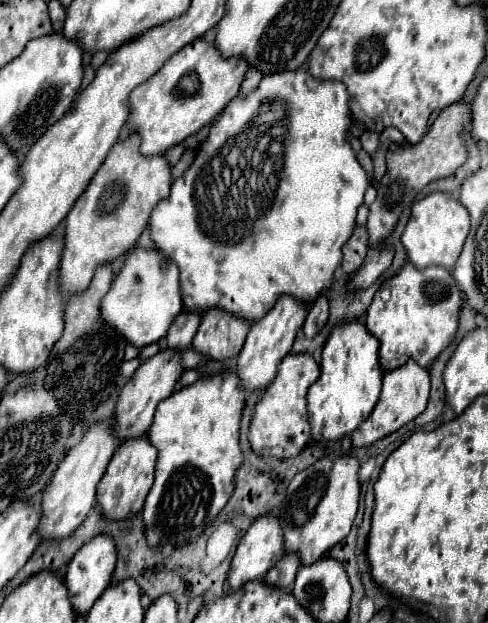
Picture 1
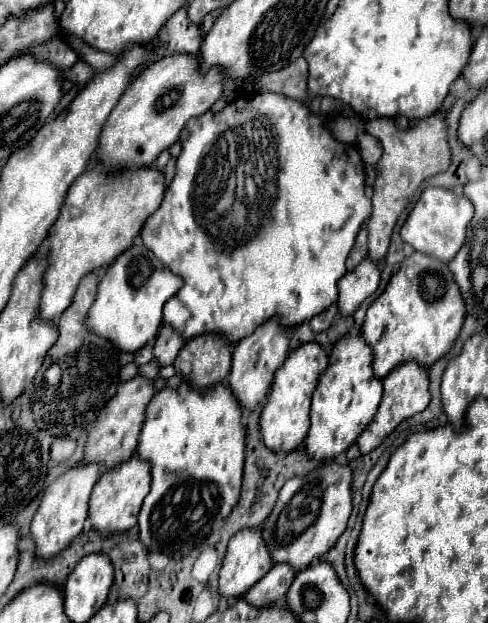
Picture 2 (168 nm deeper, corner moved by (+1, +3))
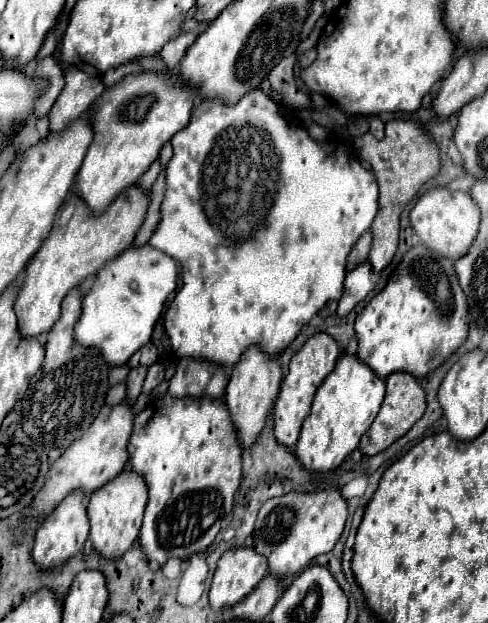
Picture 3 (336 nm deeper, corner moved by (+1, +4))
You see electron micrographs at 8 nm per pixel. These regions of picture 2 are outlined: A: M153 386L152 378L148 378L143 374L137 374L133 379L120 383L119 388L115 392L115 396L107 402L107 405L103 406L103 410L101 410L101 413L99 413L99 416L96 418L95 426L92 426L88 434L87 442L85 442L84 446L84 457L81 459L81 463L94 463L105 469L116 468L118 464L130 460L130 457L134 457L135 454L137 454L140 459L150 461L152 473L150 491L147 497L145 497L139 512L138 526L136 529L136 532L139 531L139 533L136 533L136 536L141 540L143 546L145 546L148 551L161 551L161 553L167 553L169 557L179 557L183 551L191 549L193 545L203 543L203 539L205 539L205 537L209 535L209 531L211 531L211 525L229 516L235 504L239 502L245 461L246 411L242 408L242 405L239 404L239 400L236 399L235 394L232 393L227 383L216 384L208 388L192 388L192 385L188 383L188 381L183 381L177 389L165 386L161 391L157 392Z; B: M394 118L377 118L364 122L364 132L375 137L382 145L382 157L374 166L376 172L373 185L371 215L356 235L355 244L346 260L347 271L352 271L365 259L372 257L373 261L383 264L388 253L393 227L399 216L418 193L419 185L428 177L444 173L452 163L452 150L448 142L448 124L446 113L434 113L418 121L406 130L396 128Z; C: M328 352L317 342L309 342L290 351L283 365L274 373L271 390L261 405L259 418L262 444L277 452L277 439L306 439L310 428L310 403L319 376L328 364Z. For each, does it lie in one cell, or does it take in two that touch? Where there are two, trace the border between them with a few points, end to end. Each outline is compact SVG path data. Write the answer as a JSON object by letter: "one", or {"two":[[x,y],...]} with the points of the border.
{"A":{"two":[[156,392],[151,397],[146,409],[146,418],[140,429],[136,453]]},"B":{"two":[[365,223],[367,239],[368,255]]},"C":"one"}

